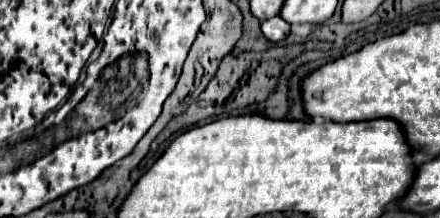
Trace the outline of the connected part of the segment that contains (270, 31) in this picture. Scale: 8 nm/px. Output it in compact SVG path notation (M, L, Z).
M272 17L272 19L266 19L262 21L262 33L268 41L272 43L278 43L278 41L284 41L288 35L290 35L290 23L286 23L284 19L280 17Z

